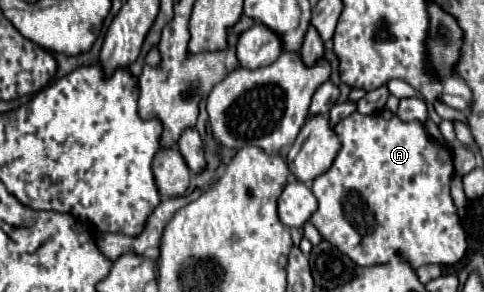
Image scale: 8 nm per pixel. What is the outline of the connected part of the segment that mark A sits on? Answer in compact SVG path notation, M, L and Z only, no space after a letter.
M352 113L350 117L342 119L336 127L334 127L338 139L340 139L340 151L332 163L332 167L318 175L312 181L312 193L318 199L318 209L316 213L310 217L310 223L320 231L320 235L334 243L334 247L338 247L344 255L348 255L350 259L354 259L356 265L360 267L372 267L372 265L384 265L390 263L396 255L400 255L412 269L418 269L422 265L454 265L458 263L464 253L466 253L466 233L462 231L462 225L458 225L458 209L450 197L450 179L454 173L454 161L452 161L452 151L438 145L436 141L432 141L426 133L426 129L422 127L422 123L414 123L414 121L402 121L398 117L390 117L384 119L382 115L362 115L362 113Z

